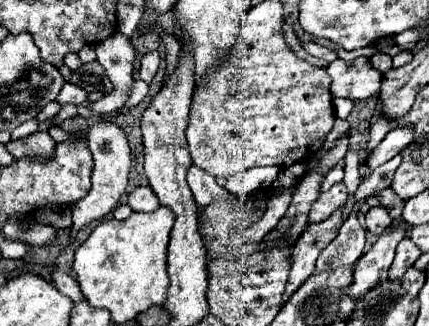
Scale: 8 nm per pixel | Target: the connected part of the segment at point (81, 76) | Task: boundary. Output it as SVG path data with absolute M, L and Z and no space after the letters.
M95 61L95 63L89 63L89 65L83 65L77 73L71 75L71 83L73 85L83 85L83 89L87 93L91 91L101 91L105 95L109 95L113 91L113 85L111 81L107 79L105 75L105 69Z

